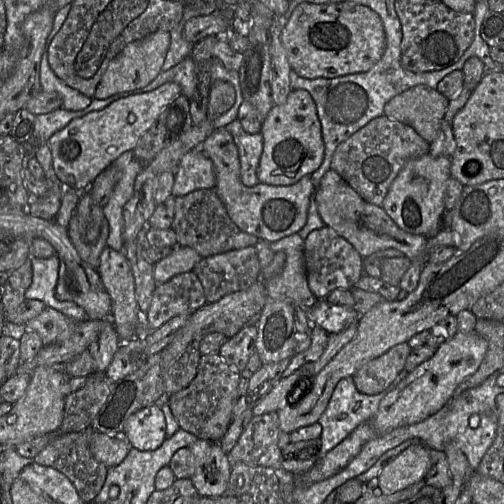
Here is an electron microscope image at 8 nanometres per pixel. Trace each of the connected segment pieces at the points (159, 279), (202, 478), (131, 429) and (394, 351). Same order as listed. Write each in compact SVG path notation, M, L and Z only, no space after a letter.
M175 246L171 254L154 264L154 280L156 284L161 284L176 275L192 271L201 259L195 249L188 246Z
M197 439L188 447L194 456L194 471L191 475L201 497L219 497L228 493L231 463L220 444Z
M160 404L145 407L126 421L122 436L140 451L153 451L167 438L166 421Z
M404 342L365 363L353 376L357 390L366 395L376 395L385 391L404 370L411 351L408 342Z

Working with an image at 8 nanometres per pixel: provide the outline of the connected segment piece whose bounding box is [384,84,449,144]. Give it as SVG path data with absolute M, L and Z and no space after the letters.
M416 85L391 98L384 115L412 127L429 144L436 138L449 99L426 85Z

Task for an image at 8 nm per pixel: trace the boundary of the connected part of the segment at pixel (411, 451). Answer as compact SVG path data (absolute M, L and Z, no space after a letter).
M424 443L413 444L389 462L377 479L383 493L403 490L421 480L431 467L428 449Z

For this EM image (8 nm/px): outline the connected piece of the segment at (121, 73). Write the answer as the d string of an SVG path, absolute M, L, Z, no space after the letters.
M155 32L128 43L106 68L94 93L97 100L114 94L140 89L148 85L161 72L170 45L169 32Z

